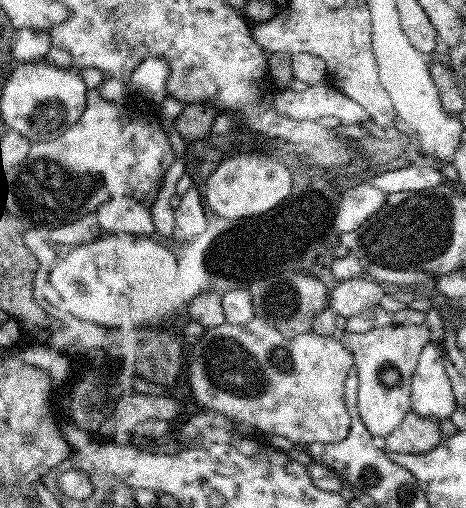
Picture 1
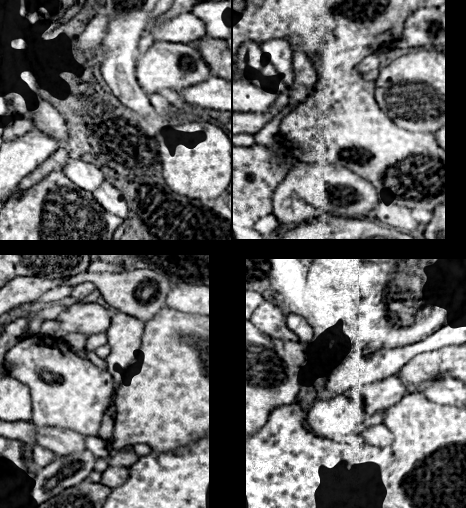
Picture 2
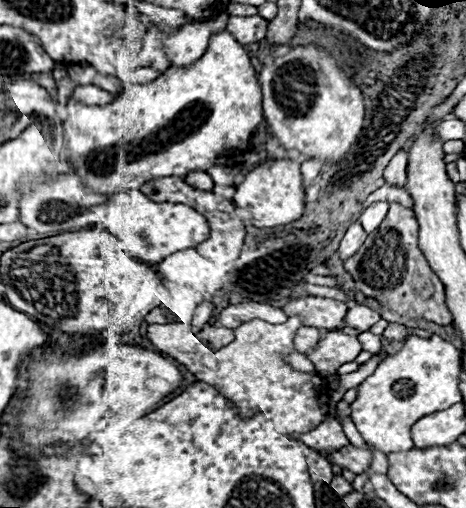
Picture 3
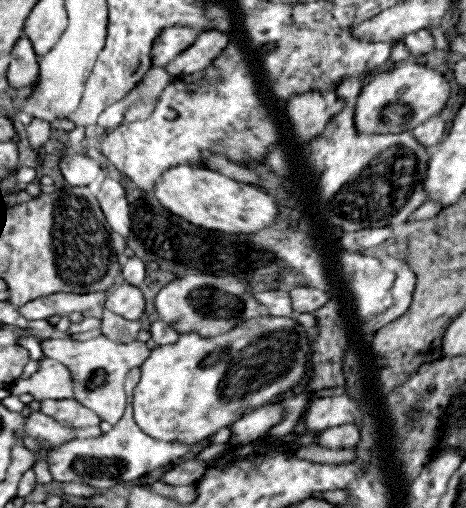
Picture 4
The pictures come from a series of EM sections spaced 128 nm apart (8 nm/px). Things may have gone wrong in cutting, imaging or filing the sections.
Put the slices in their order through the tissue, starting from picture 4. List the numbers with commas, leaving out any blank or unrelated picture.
4, 1, 2, 3

